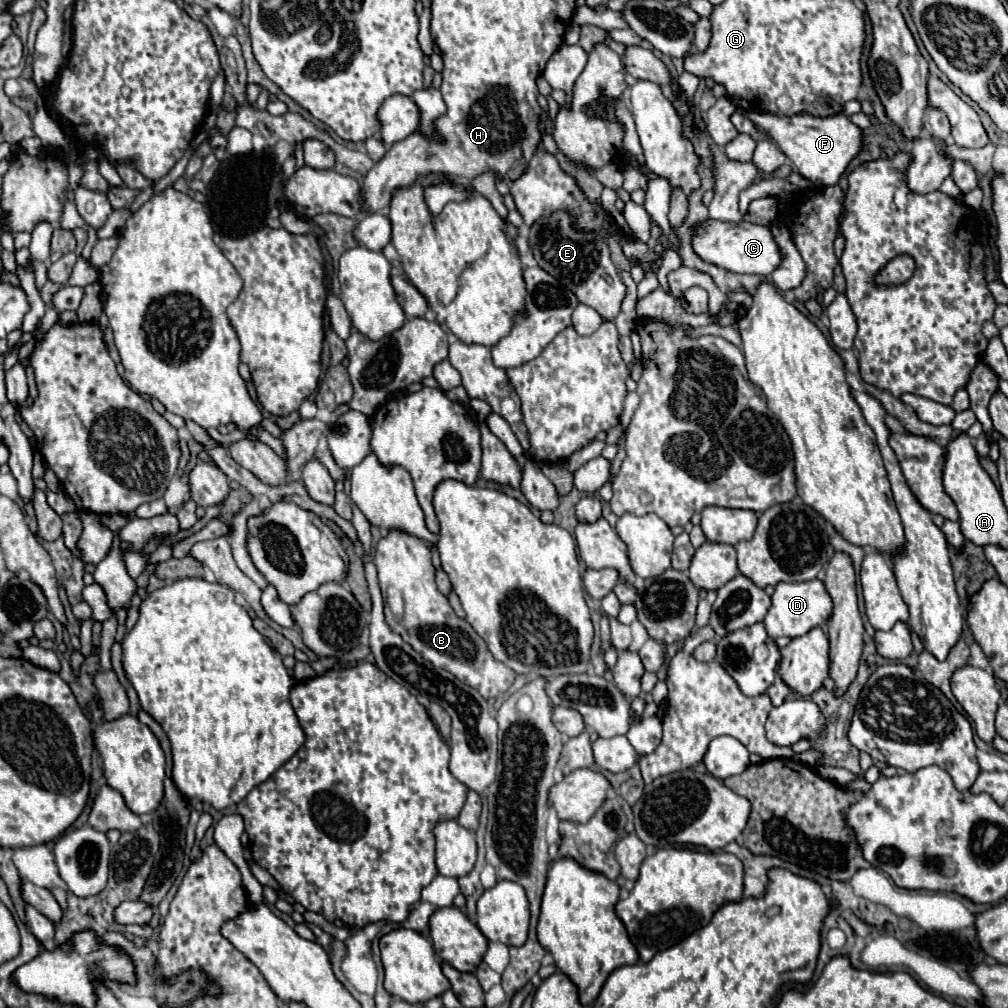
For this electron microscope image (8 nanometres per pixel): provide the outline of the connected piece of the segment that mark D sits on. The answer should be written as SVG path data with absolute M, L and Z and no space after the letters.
M814 578L808 582L780 582L772 594L772 606L764 618L764 626L770 638L778 636L798 638L810 632L812 628L828 622L830 614L832 614L832 598L828 596L828 590L822 580Z

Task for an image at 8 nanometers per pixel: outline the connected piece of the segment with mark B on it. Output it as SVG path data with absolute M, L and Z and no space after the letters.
M398 528L388 530L388 534L376 544L374 564L384 598L386 624L392 632L402 636L402 640L420 652L424 660L452 672L458 680L464 680L464 684L478 690L486 700L498 698L512 686L516 672L494 660L486 642L466 620L454 614L448 598L438 592L434 582L432 548L428 542Z

